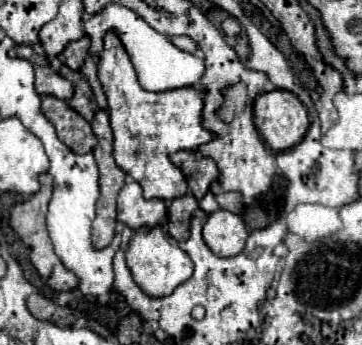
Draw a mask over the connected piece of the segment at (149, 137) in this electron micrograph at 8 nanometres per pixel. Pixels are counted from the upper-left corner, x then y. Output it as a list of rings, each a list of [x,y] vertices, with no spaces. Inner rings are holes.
[[[109,30],[105,36],[105,50],[101,52],[101,60],[99,60],[99,80],[109,100],[109,120],[111,120],[111,128],[115,136],[113,156],[115,156],[117,166],[123,168],[135,182],[143,186],[143,196],[149,200],[151,198],[173,200],[173,198],[183,196],[187,192],[187,180],[185,180],[185,174],[169,160],[169,154],[175,154],[183,148],[197,148],[215,138],[211,130],[201,126],[205,90],[201,86],[185,86],[185,88],[175,88],[175,90],[165,90],[165,92],[143,90],[141,84],[137,82],[137,74],[129,60],[129,54],[125,52],[119,36],[113,30]]]

